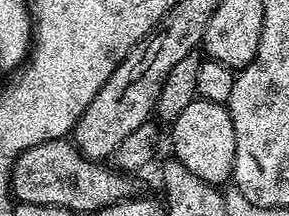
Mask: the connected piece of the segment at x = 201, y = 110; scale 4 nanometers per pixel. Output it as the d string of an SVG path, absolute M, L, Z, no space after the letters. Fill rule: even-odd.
M195 99L191 103L187 103L187 107L183 107L183 112L176 117L171 123L171 129L173 129L173 153L172 156L177 162L180 163L186 169L192 177L198 177L203 179L209 185L215 185L218 187L224 186L224 181L228 182L233 176L233 164L235 163L235 123L231 123L231 115L228 108L225 105L219 103L211 103L210 101L203 101Z

